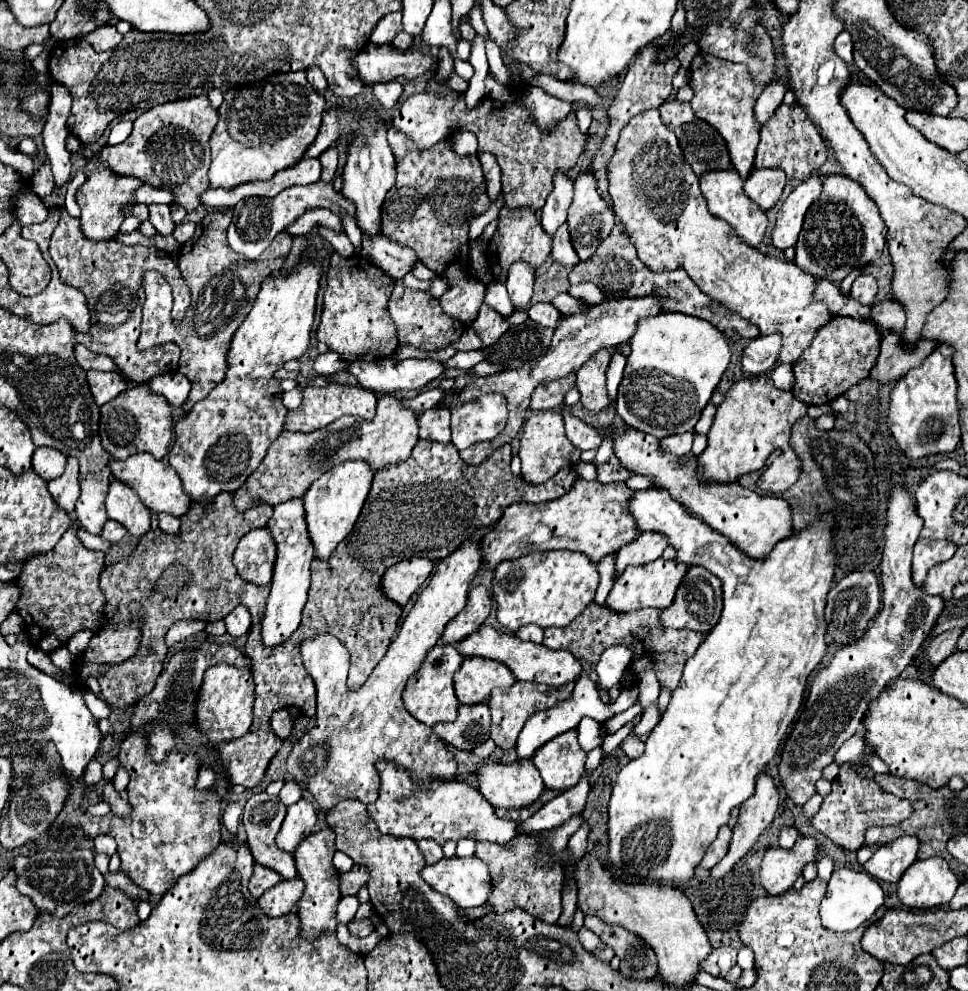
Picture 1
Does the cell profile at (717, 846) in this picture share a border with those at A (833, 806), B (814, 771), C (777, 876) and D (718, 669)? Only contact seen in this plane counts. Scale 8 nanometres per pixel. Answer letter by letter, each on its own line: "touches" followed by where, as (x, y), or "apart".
A: apart
B: apart
C: apart
D: touches (711, 843)

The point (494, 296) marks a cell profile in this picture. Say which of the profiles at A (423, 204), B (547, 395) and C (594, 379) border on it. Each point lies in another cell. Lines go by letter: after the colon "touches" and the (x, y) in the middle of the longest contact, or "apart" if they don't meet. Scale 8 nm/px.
A: touches (484, 296)
B: apart
C: apart

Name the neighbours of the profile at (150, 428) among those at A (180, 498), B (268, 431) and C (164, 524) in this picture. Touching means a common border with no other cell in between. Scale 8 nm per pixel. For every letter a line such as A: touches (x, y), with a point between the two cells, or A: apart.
A: touches (140, 452)
B: touches (174, 435)
C: apart

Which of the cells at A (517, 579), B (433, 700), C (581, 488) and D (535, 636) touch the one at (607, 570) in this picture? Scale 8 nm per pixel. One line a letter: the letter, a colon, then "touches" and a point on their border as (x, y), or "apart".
A: touches (598, 583)
B: apart
C: touches (605, 556)
D: apart

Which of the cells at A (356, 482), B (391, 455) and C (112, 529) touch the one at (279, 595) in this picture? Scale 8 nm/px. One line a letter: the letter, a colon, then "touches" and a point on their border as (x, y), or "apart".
A: touches (307, 528)
B: touches (287, 500)
C: apart

